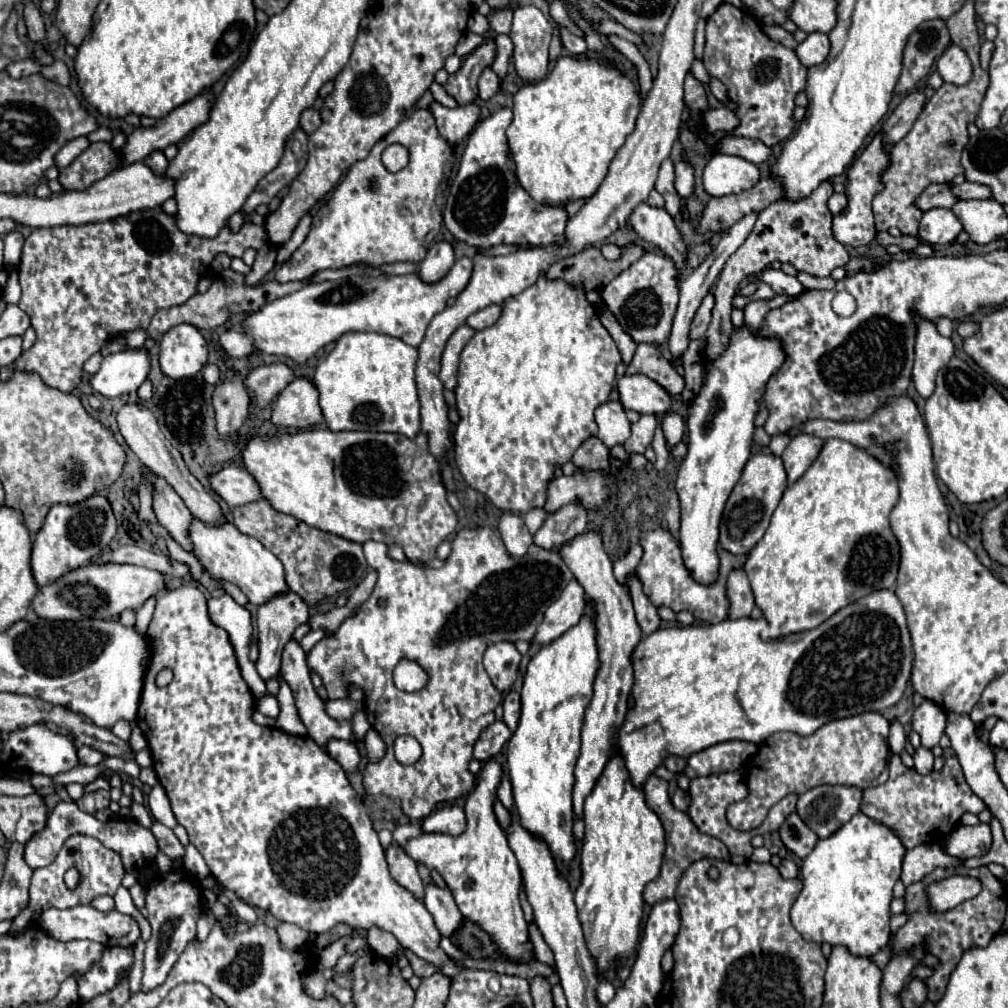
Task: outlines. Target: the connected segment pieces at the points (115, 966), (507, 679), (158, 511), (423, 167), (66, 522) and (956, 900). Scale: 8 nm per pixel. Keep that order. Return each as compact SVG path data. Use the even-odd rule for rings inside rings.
M107 948L99 962L91 966L89 972L77 978L79 996L81 998L95 998L111 990L119 982L119 974L129 970L133 964L133 948Z
M513 642L491 644L483 654L483 666L499 692L507 692L517 680L521 654Z
M155 474L155 480L153 480L153 510L157 520L167 528L167 532L185 550L191 550L191 542L187 542L191 512L185 506L185 502L175 494L173 486L159 474Z
M415 110L411 118L399 122L395 130L375 144L365 160L355 162L349 168L345 180L313 216L313 226L305 242L291 260L277 270L275 280L307 280L317 270L343 268L357 262L371 266L385 262L419 264L425 258L423 244L433 228L433 216L435 212L441 212L445 204L445 168L449 162L453 162L453 146L437 132L433 114L429 110ZM391 144L401 144L409 150L409 164L395 174L381 162L381 152Z
M93 494L77 504L53 504L43 528L33 538L31 568L37 586L45 586L67 570L75 570L97 560L117 532L115 516L105 494Z
M951 876L941 882L935 882L927 888L929 902L933 910L945 912L961 904L963 900L975 898L981 892L981 882L969 876Z

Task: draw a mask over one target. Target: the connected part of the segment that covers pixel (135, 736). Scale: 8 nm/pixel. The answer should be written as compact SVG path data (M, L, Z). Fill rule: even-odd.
M133 722L133 734L131 734L129 744L131 744L131 752L133 752L133 754L137 754L139 750L147 748L147 738L145 738L145 734L139 730L139 726L137 726L135 722Z

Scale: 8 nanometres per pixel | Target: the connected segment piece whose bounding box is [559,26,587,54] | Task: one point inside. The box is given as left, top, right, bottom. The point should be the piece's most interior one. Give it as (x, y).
(575, 44)

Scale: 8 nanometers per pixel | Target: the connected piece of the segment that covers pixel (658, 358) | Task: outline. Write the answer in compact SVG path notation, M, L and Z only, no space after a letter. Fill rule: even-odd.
M641 342L635 350L631 364L627 366L627 374L645 374L657 384L661 384L671 396L683 390L685 380L677 374L669 360L661 356L661 346L651 342Z

